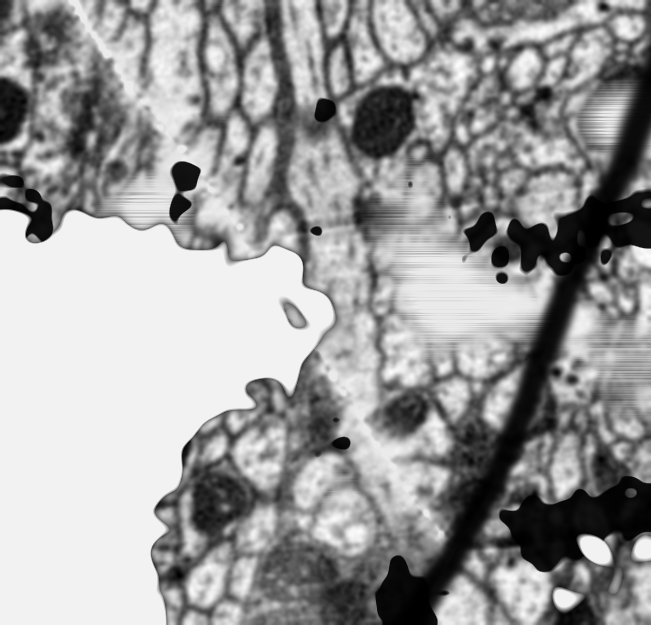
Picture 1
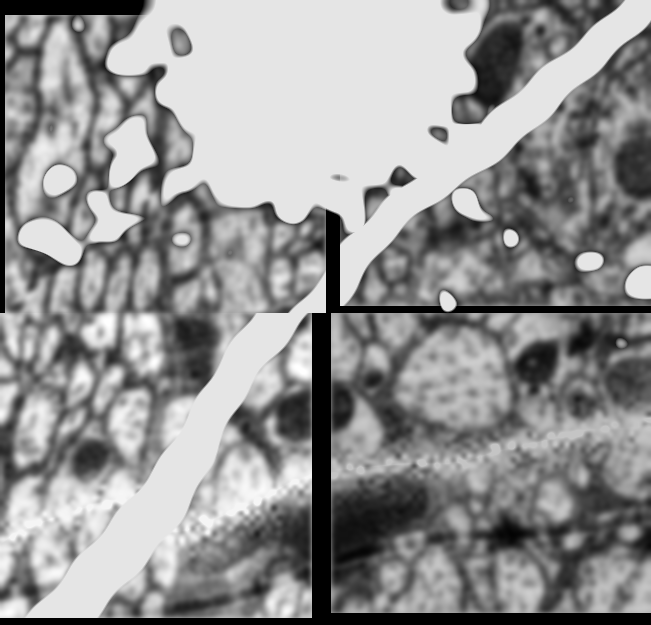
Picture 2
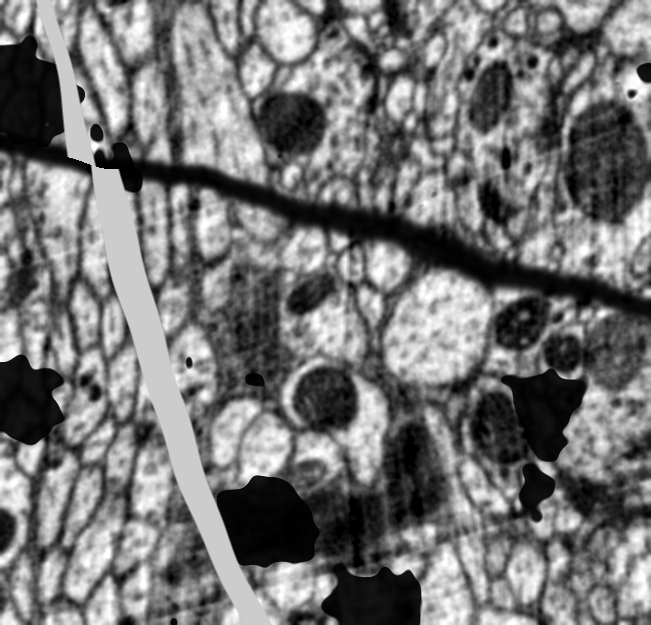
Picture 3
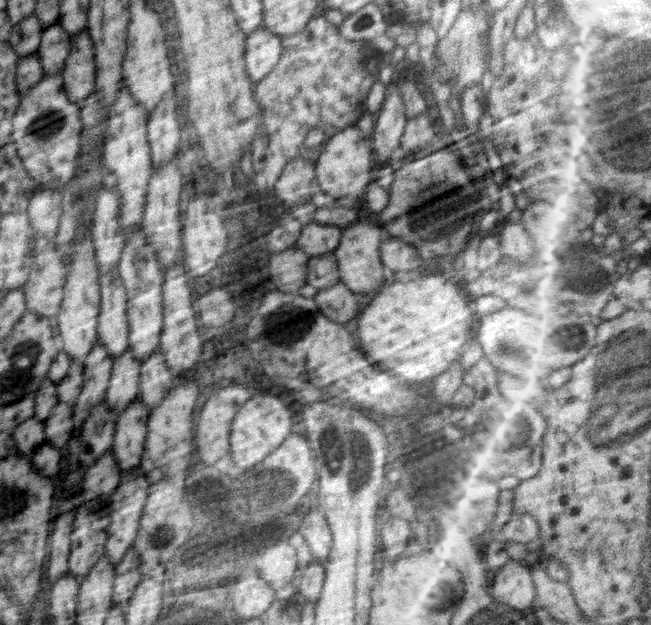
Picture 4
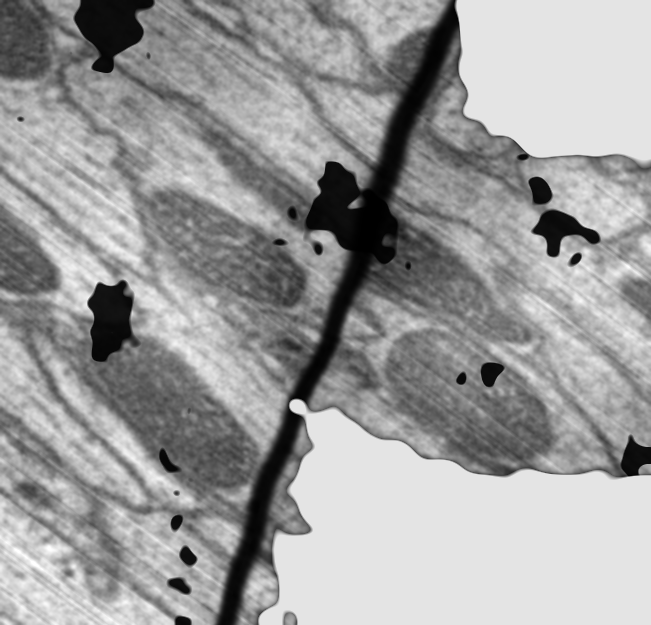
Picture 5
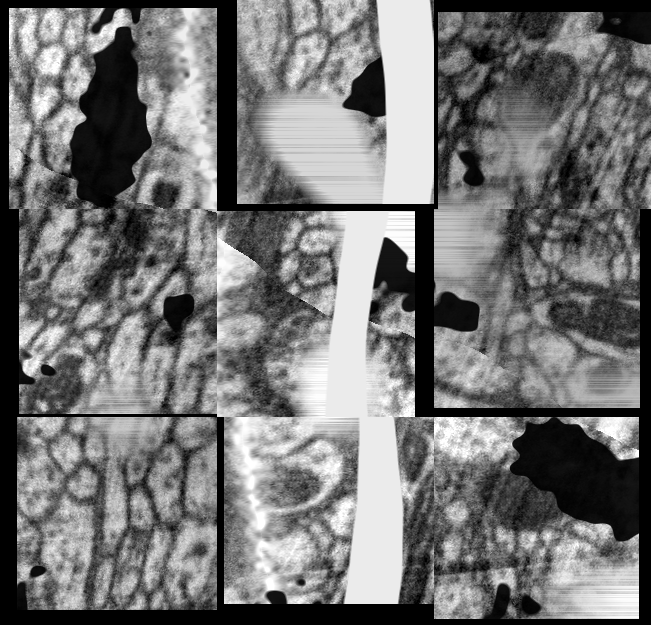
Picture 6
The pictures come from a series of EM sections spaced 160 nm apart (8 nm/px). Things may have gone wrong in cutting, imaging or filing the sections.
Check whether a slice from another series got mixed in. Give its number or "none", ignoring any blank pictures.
5

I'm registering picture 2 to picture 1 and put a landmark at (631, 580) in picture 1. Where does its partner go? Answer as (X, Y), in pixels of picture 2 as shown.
(622, 575)

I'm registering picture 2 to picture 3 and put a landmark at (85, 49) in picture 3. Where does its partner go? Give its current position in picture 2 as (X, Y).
(74, 41)

